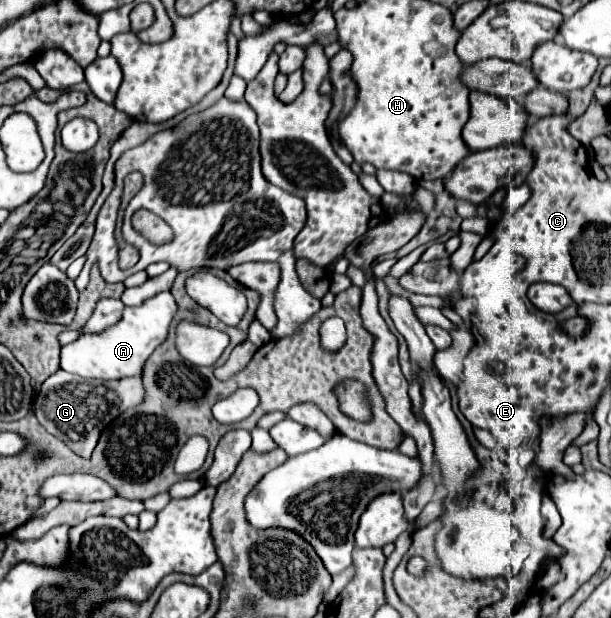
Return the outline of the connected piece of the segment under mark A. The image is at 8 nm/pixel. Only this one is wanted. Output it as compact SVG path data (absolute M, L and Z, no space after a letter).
M160 292L140 306L124 308L124 314L118 324L110 326L102 334L84 334L76 342L60 350L60 368L82 378L100 378L100 380L120 380L122 376L140 376L142 366L158 344L166 340L168 326L176 314L176 302L170 292Z

